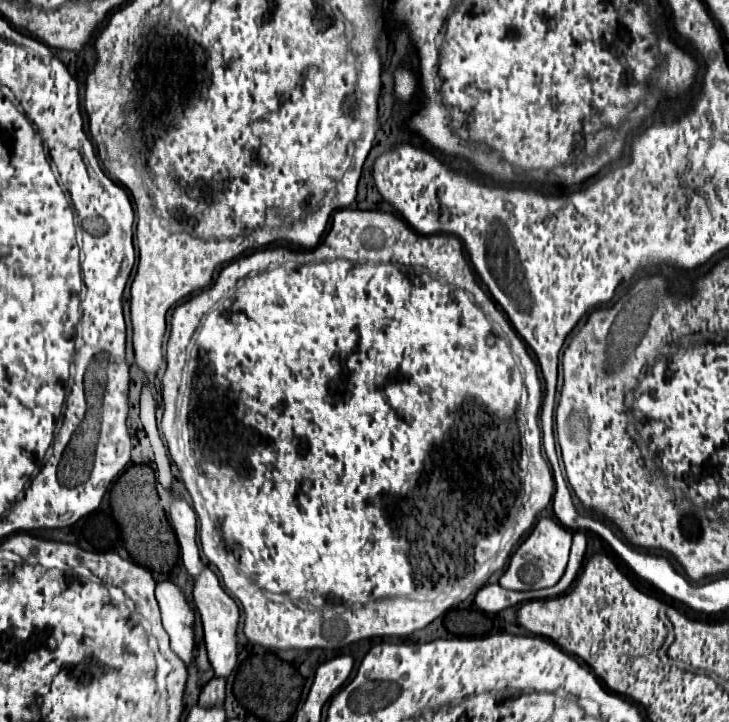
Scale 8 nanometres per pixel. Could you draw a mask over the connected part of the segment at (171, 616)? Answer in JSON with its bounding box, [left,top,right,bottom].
[155,580,195,664]

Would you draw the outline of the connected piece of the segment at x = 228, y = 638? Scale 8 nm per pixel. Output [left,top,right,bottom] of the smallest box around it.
[193,568,239,676]

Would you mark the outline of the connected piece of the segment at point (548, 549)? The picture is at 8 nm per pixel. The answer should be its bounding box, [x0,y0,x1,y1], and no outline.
[499,518,573,590]

